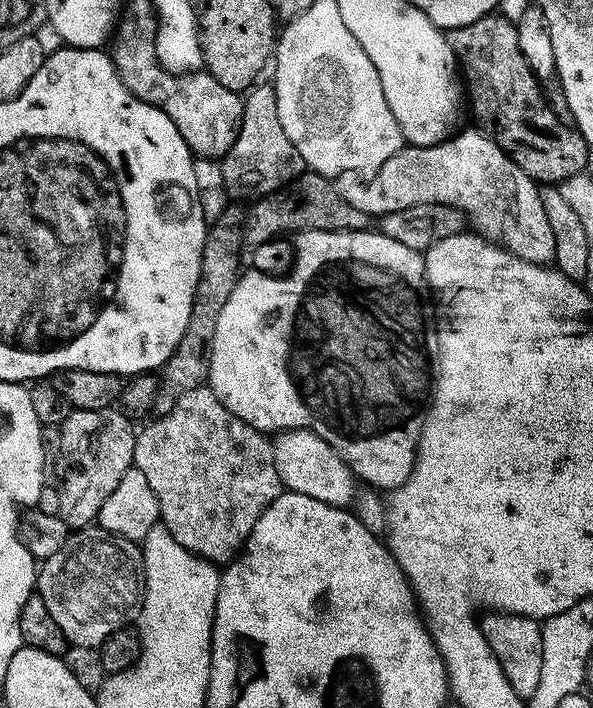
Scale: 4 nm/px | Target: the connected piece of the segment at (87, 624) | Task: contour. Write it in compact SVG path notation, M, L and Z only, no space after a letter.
M99 526L73 531L62 548L39 565L38 593L69 645L99 649L101 642L114 634L114 630L139 621L144 605L144 549L137 541Z

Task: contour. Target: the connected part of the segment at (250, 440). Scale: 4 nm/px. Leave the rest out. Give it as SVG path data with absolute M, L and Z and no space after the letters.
M208 386L195 388L186 394L182 394L182 398L178 398L178 402L169 412L157 415L155 418L157 420L153 424L146 425L144 429L141 427L137 431L132 462L135 468L142 470L146 474L150 486L156 491L156 496L160 499L160 520L164 524L163 527L174 534L179 544L186 546L192 552L197 552L204 559L213 562L221 562L220 560L224 560L223 562L231 561L243 549L244 543L248 540L248 535L254 530L254 522L258 522L258 518L262 518L264 511L280 497L282 485L278 478L278 466L274 464L272 440L265 433L259 432L257 428L247 424L242 418L235 416L212 393L211 387Z

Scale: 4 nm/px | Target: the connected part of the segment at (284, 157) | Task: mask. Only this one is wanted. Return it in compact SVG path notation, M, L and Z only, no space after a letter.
M257 83L247 91L239 132L230 150L218 162L223 189L234 200L242 200L248 191L258 198L276 192L307 169L297 147L287 138L278 120L276 89L271 83L264 83Z

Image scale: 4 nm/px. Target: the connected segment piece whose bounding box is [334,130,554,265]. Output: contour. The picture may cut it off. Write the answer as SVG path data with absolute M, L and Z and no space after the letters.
M457 131L440 144L425 148L401 147L367 178L358 172L343 172L334 180L338 194L354 210L362 210L370 218L425 202L449 204L464 213L471 227L476 227L475 235L508 249L526 262L551 265L554 234L546 210L542 210L537 182L514 164L487 131L475 131Z

